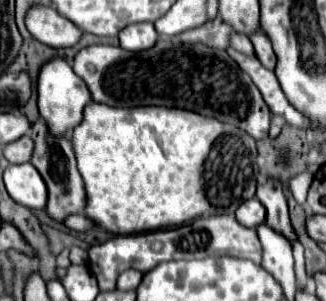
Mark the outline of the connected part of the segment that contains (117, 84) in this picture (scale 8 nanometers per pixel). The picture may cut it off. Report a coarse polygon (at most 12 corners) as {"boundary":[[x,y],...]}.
{"boundary":[[83,48],[93,102],[175,106],[269,136],[253,80],[219,48]]}

